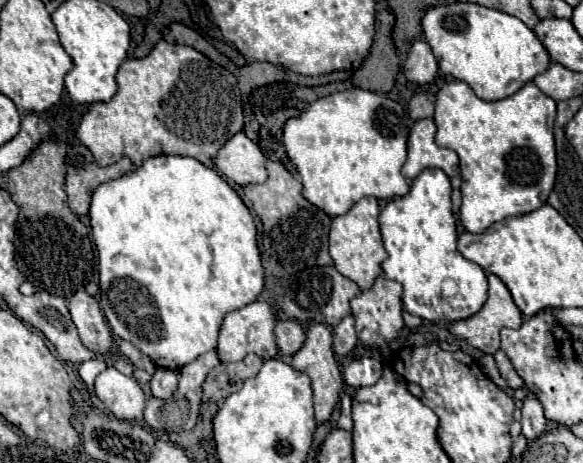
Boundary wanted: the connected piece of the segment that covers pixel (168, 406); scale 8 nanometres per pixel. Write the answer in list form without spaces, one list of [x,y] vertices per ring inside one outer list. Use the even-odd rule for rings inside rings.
[[[216,350],[196,358],[194,362],[186,364],[184,368],[180,368],[176,374],[178,374],[178,380],[180,380],[180,388],[174,392],[174,396],[170,400],[158,400],[158,398],[150,398],[148,404],[146,404],[146,410],[144,410],[144,422],[150,426],[150,428],[156,428],[156,430],[166,430],[166,432],[182,432],[182,430],[190,430],[194,428],[196,420],[198,420],[198,412],[200,412],[200,404],[202,404],[202,386],[206,382],[206,376],[210,374],[210,370],[220,364],[218,356],[216,356]]]

